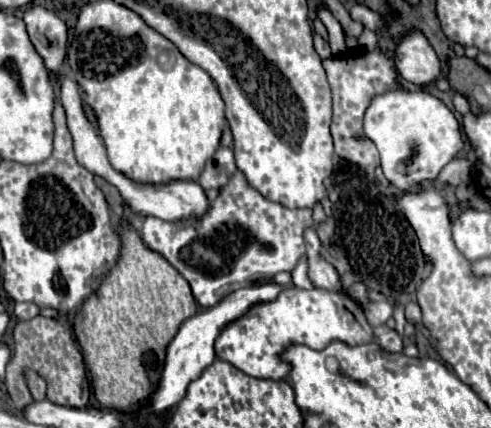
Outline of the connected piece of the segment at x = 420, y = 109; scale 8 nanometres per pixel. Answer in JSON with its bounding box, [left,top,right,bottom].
[365,91,463,191]

